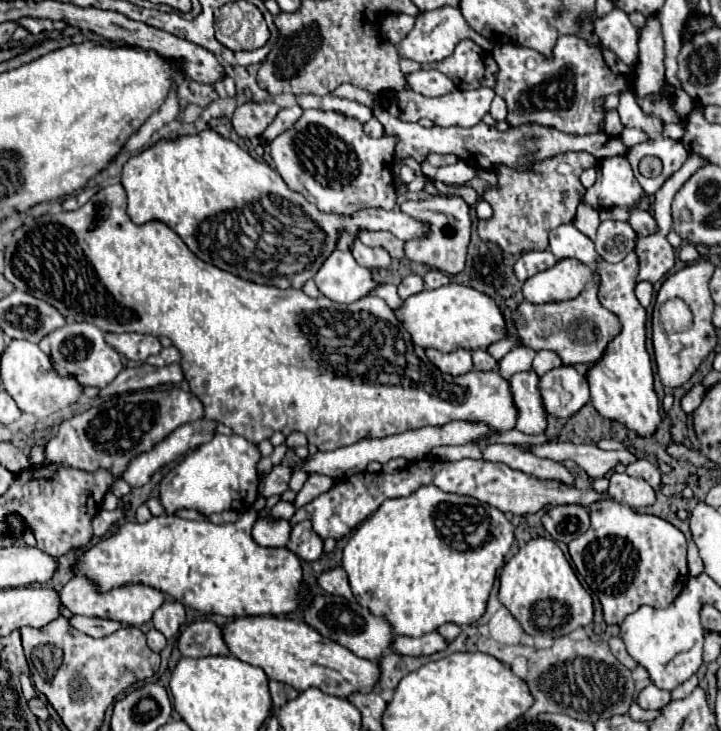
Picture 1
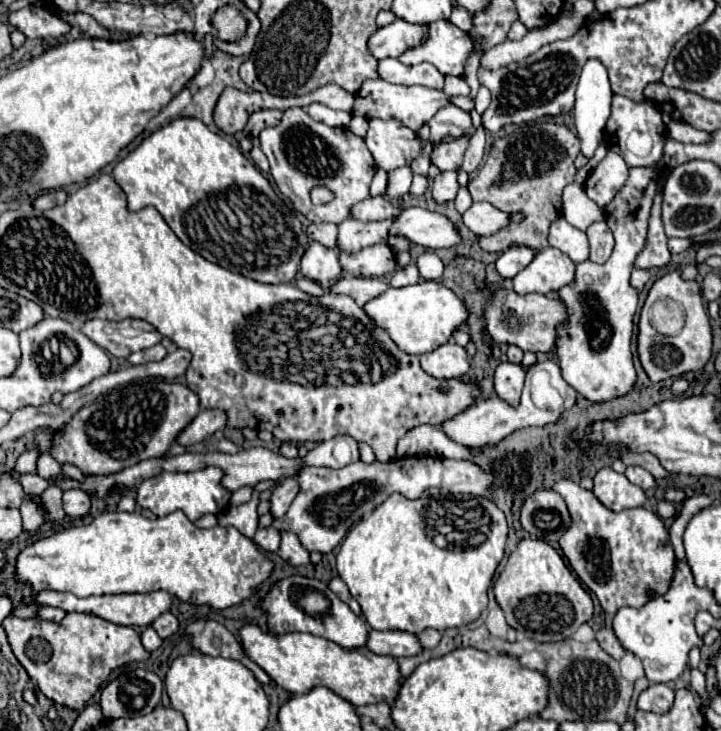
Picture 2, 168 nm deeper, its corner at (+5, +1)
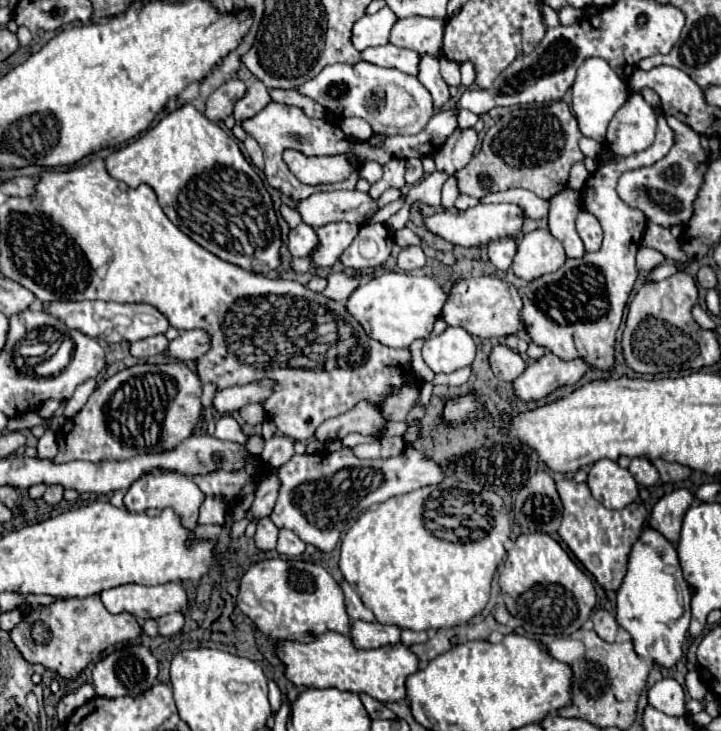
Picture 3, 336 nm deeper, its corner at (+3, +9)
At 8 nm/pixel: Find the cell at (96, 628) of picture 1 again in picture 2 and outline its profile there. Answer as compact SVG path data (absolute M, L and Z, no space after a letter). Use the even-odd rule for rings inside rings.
M43 607L39 611L39 619L47 619L47 621L61 621L67 613L63 609L57 609L57 607Z

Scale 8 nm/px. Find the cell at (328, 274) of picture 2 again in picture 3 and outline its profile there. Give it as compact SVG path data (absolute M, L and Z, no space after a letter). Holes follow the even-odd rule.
M297 225L295 229L289 231L287 235L287 249L291 251L293 257L305 257L309 259L311 249L315 249L315 229L311 229L309 225Z

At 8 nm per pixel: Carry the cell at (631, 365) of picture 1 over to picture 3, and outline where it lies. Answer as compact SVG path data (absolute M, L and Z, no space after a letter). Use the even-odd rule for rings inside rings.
M641 89L639 95L657 113L655 143L643 153L637 153L635 157L617 157L609 163L601 161L597 171L591 173L579 193L581 209L595 215L601 223L603 243L599 251L585 253L581 259L567 259L557 271L541 275L517 287L523 301L521 319L525 323L525 333L533 343L547 347L551 353L565 361L569 361L571 357L583 357L591 367L603 371L609 371L613 367L615 333L619 329L623 309L637 279L635 253L647 227L647 219L643 217L643 213L639 213L639 209L631 209L629 205L623 205L623 201L619 201L617 179L629 169L647 167L665 157L673 141L673 133L665 123L665 115L661 111L659 95L653 89Z

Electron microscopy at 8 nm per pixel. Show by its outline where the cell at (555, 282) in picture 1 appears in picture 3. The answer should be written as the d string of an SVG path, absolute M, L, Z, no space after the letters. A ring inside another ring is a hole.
M535 229L521 237L513 257L513 273L523 281L533 281L543 273L553 273L567 261L563 245L547 229Z

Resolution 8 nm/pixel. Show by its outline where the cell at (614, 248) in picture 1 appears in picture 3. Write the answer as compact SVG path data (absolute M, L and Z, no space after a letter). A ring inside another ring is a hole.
M579 211L575 219L575 229L585 245L585 251L595 251L599 249L599 241L603 241L603 231L599 229L599 221L591 217L587 211Z

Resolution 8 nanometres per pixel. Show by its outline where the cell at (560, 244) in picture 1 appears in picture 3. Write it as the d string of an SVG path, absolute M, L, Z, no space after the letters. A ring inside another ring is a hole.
M569 187L551 197L549 231L563 243L565 255L571 259L579 259L585 253L583 241L579 241L579 235L575 233L575 213L579 213L579 209L579 195Z

